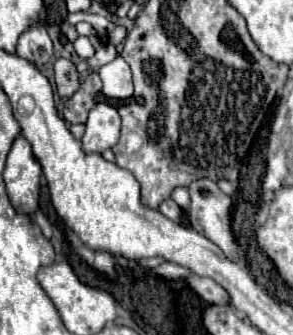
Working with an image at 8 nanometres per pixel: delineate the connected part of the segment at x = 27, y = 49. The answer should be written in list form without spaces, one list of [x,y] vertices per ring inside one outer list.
[[[39,20],[31,30],[27,30],[17,44],[17,56],[23,60],[41,66],[45,64],[53,54],[53,44],[47,34],[47,26],[43,20]]]

